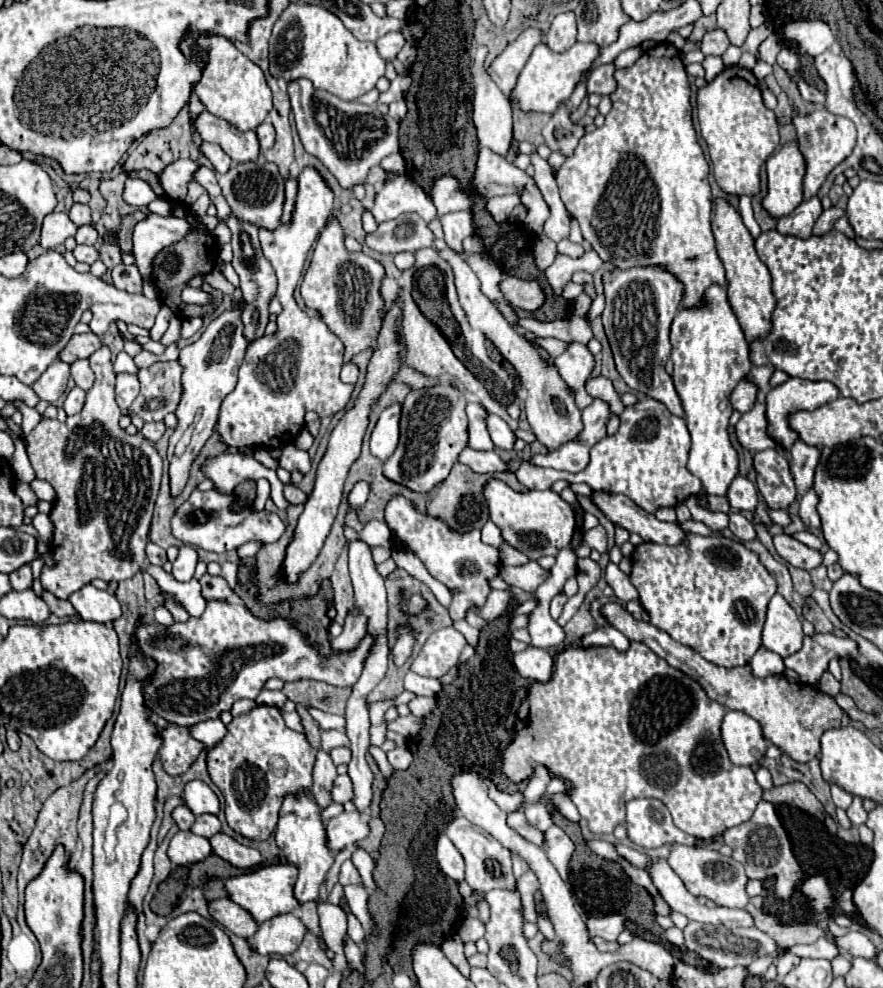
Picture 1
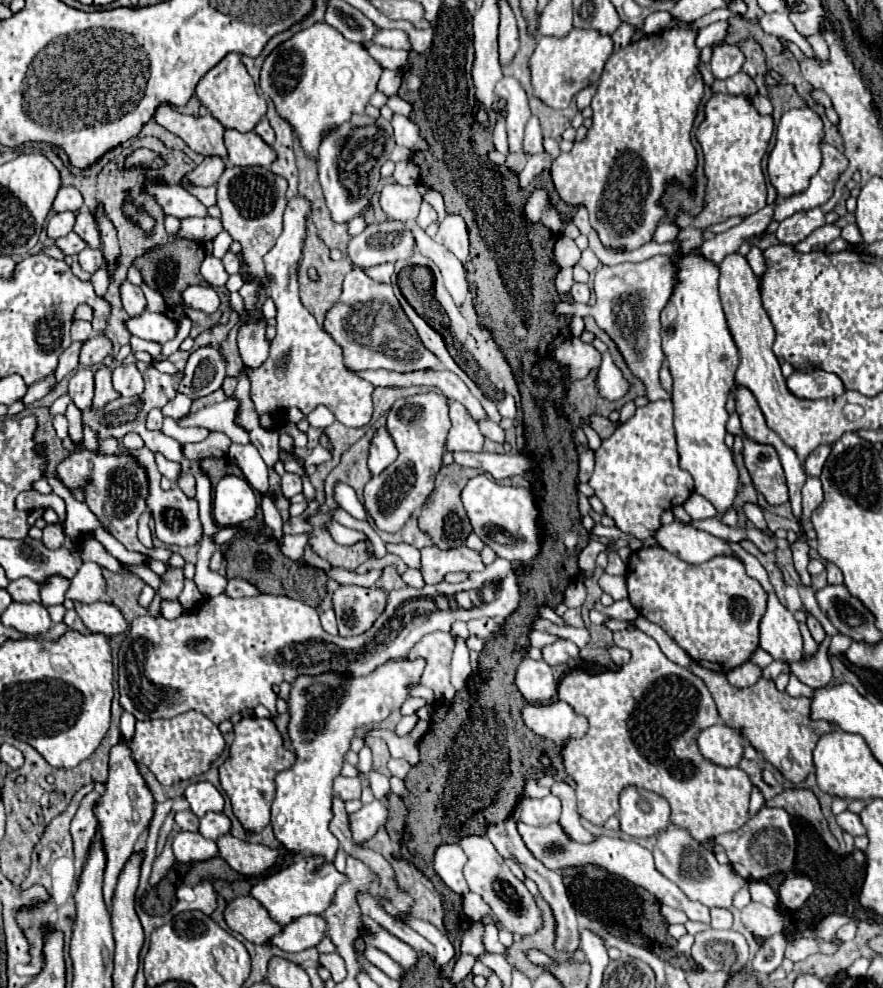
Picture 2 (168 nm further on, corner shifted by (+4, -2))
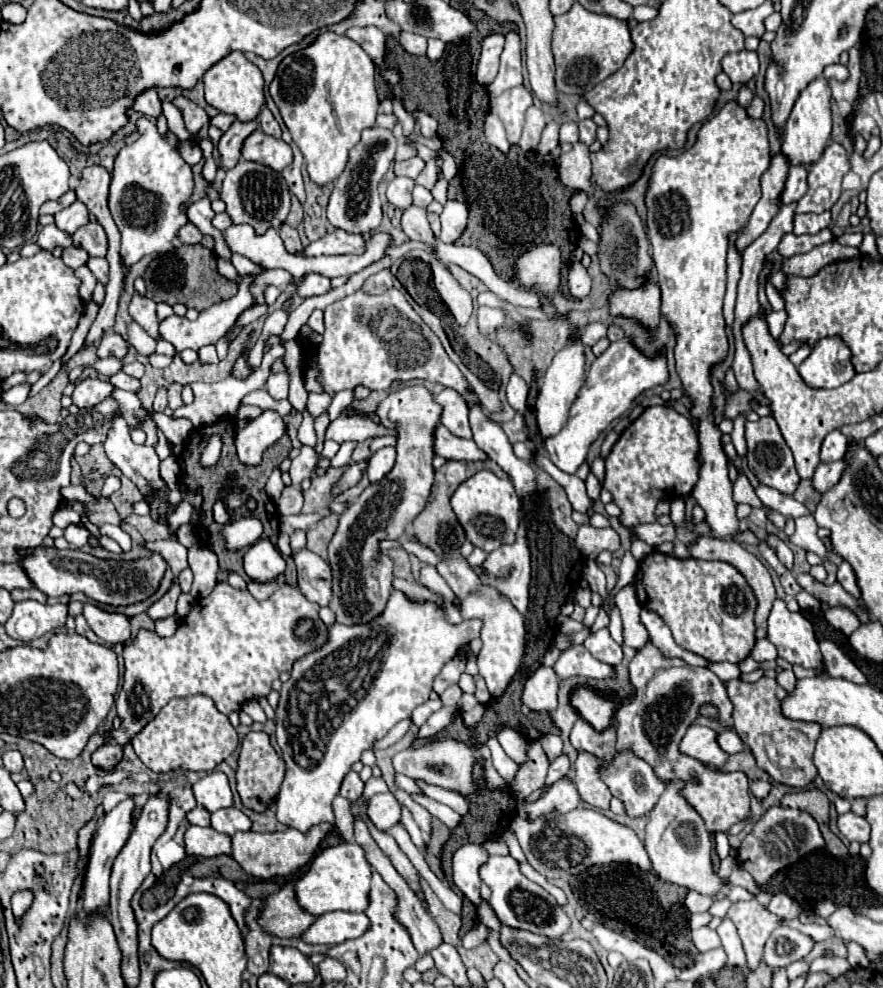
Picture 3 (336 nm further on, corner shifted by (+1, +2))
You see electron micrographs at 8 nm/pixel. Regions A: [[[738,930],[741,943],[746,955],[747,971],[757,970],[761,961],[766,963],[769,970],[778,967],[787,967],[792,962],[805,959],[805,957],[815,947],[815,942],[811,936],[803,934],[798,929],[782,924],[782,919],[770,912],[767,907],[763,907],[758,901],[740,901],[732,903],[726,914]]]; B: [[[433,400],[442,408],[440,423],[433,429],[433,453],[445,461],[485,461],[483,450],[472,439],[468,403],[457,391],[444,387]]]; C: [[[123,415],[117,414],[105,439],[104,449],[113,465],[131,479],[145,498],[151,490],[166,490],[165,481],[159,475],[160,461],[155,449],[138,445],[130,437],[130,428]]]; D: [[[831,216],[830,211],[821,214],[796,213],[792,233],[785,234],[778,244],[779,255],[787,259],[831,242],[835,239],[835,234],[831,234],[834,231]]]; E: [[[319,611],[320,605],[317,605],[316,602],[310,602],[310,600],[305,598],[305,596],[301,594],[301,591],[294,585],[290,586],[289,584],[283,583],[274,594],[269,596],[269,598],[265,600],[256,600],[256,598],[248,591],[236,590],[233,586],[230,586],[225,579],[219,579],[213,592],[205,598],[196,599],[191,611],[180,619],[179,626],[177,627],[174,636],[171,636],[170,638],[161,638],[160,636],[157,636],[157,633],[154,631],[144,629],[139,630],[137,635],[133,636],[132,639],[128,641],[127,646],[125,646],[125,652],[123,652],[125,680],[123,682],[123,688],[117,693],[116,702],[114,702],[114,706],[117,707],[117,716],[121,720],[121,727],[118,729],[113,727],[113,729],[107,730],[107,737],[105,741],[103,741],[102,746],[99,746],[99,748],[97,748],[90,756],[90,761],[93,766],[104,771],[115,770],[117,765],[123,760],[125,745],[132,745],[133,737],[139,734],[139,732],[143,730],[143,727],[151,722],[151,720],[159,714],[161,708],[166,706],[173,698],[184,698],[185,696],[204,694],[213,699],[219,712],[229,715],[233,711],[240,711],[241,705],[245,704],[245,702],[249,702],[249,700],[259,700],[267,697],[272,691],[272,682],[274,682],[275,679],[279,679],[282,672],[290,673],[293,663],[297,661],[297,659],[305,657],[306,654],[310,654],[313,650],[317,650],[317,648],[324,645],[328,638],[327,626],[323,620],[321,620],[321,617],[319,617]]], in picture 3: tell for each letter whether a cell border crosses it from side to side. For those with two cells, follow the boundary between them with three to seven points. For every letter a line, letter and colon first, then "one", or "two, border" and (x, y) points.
A: two, border (782, 924), (766, 939), (763, 946), (762, 960)
B: two, border (439, 423), (442, 423), (457, 436), (471, 439)
C: one
D: two, border (832, 228), (824, 227), (812, 234), (792, 233)
E: one

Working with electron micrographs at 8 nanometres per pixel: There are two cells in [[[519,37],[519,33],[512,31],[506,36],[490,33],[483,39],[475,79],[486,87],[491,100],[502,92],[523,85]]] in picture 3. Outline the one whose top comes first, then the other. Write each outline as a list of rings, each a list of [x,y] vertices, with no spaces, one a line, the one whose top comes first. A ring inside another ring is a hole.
[[[509,32],[504,36],[505,45],[500,57],[500,67],[493,83],[486,87],[490,99],[494,99],[502,92],[523,85],[522,48],[519,33]]]
[[[490,33],[483,39],[475,72],[475,79],[478,84],[487,87],[493,83],[500,67],[500,57],[504,45],[505,38],[499,33]]]

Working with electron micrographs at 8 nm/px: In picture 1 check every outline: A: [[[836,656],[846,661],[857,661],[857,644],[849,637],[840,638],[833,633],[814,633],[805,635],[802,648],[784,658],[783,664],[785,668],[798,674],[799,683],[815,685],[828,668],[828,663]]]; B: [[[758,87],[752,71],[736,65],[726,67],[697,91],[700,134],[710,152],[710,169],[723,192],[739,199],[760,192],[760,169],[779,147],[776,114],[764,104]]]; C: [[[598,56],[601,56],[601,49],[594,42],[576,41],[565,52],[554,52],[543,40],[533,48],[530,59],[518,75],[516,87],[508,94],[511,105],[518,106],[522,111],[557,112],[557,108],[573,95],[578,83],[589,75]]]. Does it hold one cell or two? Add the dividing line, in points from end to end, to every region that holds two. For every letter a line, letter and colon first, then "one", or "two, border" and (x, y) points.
A: one
B: one
C: one

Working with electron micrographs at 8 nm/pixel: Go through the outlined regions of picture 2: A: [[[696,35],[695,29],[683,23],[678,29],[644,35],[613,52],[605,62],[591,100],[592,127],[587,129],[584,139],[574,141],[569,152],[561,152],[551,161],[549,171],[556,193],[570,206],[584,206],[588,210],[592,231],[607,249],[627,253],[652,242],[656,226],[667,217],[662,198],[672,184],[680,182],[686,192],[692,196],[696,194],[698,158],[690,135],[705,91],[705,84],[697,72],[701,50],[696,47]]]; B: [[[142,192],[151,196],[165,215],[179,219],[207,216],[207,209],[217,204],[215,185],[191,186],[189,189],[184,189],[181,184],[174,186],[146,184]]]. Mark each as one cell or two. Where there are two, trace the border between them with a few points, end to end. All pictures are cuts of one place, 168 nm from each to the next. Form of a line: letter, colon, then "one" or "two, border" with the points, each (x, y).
A: one
B: two, border (188, 189), (197, 199), (207, 208)

